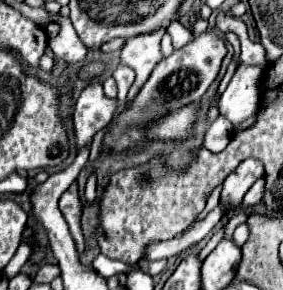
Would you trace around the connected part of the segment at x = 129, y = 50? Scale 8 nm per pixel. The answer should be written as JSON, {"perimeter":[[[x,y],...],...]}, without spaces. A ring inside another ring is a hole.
{"perimeter":[[[154,31],[126,39],[122,47],[122,65],[128,65],[136,71],[136,81],[129,90],[126,101],[130,102],[134,99],[140,87],[150,77],[152,69],[158,65],[158,61],[162,61],[162,51],[160,51],[162,35],[164,35],[162,31]]]}

